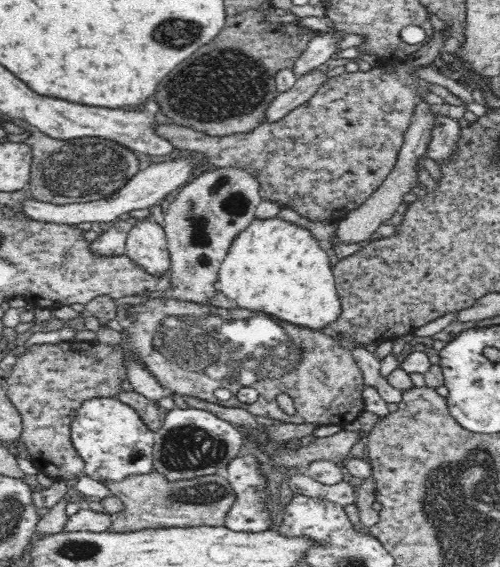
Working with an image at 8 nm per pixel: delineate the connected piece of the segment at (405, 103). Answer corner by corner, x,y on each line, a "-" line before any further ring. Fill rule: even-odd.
449,25
443,30
434,30
433,37
413,53
405,64
396,63
398,70
394,74
381,72
375,66
367,72
344,72
325,80
303,105
291,110
281,121
263,122
247,133
211,137
185,126
158,122
152,130
163,139
169,140
177,149
207,155
209,161
218,167
237,167
251,172
260,184
263,200
277,202
282,208
289,207
307,219
340,222
351,211
363,205
395,168
417,103
415,86
419,78
409,74
410,65
433,65
439,51
447,45
450,37
452,35

